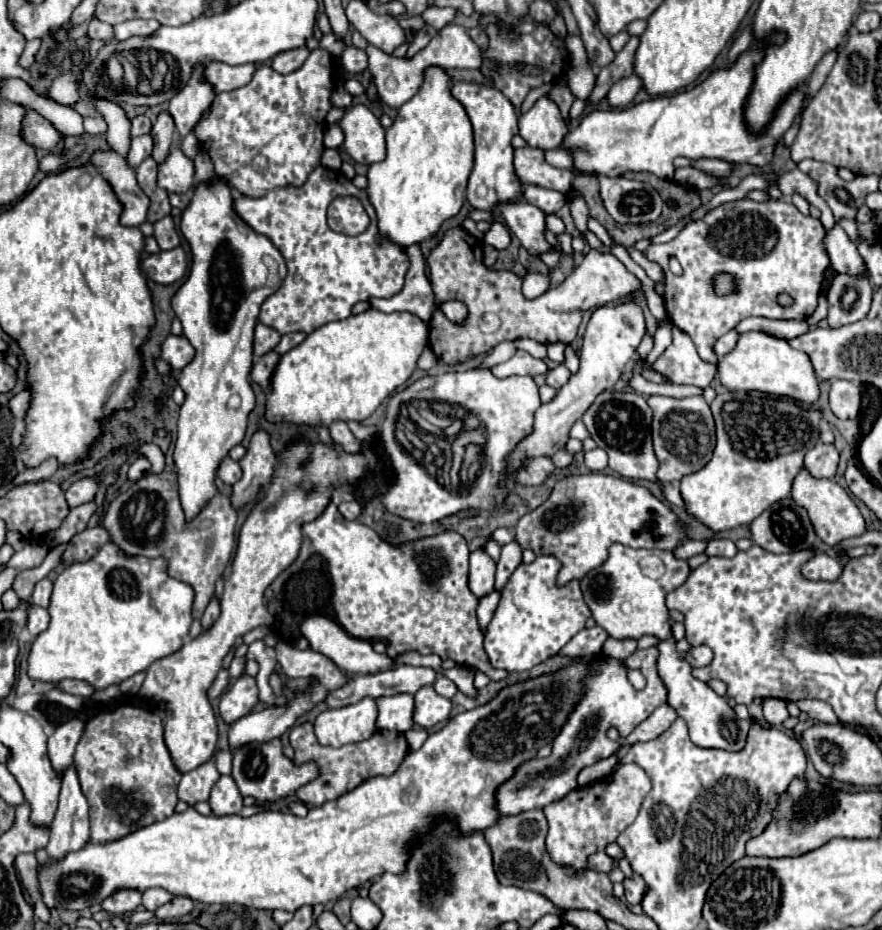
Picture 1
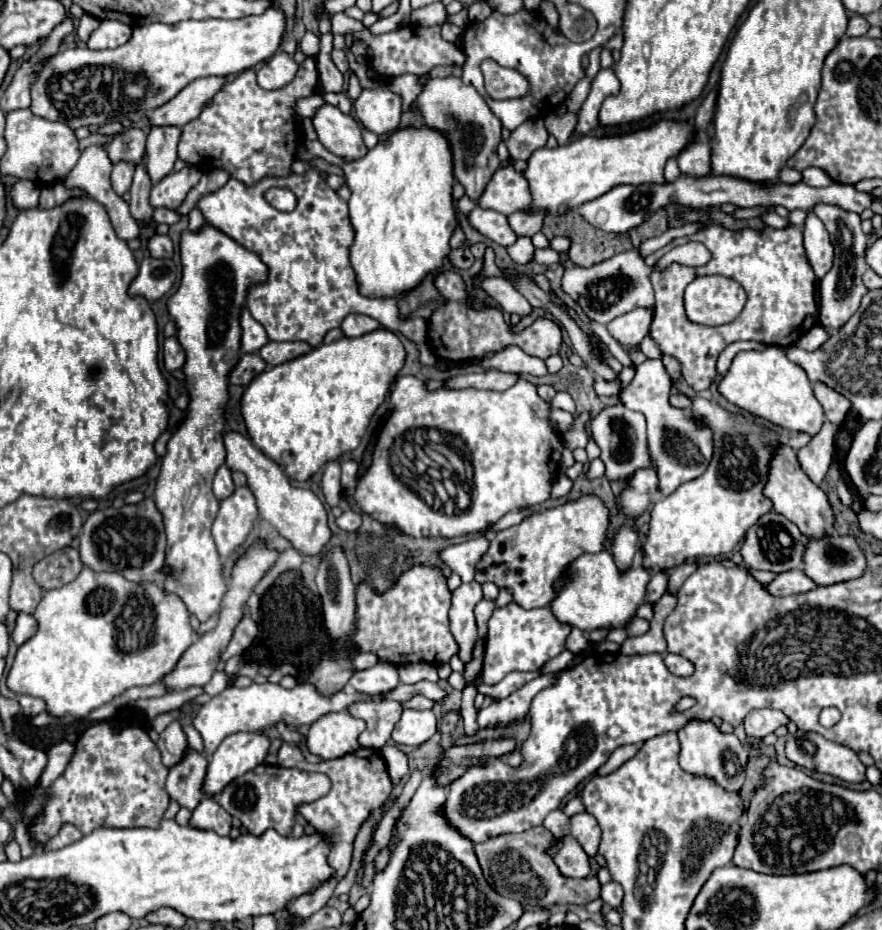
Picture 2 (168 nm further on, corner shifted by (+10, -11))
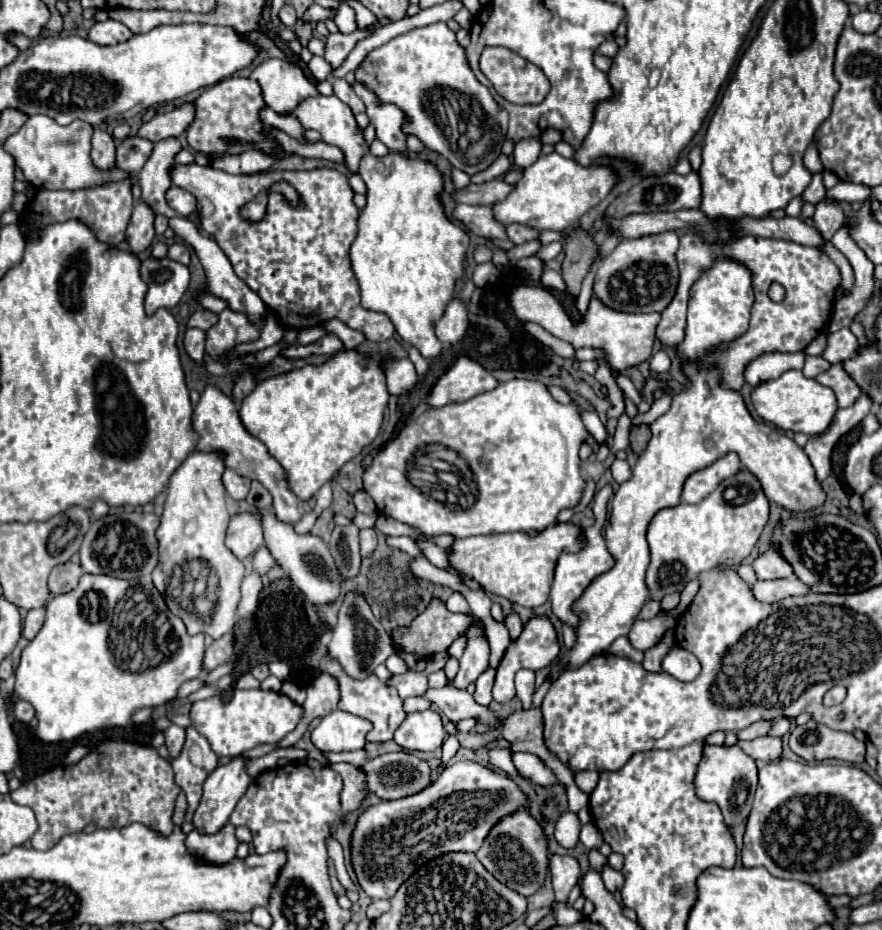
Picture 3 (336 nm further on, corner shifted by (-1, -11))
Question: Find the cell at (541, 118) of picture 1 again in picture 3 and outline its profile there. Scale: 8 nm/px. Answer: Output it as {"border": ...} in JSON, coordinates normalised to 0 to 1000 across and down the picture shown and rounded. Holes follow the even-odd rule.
{"border":[[[608,148],[590,151],[583,157],[583,178],[585,181],[599,181],[601,176],[605,176],[612,168],[612,159],[615,159],[615,155]]]}

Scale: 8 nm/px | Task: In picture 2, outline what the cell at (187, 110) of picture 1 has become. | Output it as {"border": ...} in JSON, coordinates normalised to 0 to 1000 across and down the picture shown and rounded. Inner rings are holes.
{"border":[[[201,135],[171,138],[167,146],[167,185],[173,198],[178,198],[185,189],[189,189],[196,183],[196,176],[201,172],[203,148],[205,148],[205,138]]]}

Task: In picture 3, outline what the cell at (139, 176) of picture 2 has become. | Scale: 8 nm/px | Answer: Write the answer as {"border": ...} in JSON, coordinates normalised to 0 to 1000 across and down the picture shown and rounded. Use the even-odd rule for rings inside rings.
{"border":[[[154,217],[147,241],[143,245],[143,260],[150,273],[159,273],[175,258],[175,228],[163,219]]]}

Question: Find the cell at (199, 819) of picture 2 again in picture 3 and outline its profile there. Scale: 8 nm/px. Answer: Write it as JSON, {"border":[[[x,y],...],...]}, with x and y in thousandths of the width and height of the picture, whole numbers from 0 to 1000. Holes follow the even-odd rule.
{"border":[[[256,886],[247,897],[231,899],[222,892],[218,892],[211,899],[213,914],[218,920],[227,920],[231,929],[259,929],[268,920],[270,903],[265,899],[265,888]]]}

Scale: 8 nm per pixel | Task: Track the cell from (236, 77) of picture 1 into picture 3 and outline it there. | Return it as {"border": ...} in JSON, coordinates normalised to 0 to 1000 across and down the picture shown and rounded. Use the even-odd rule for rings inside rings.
{"border":[[[206,112],[193,120],[177,123],[170,131],[163,131],[156,140],[156,146],[177,155],[181,151],[204,146],[218,133],[218,129],[220,129],[220,112]]]}

